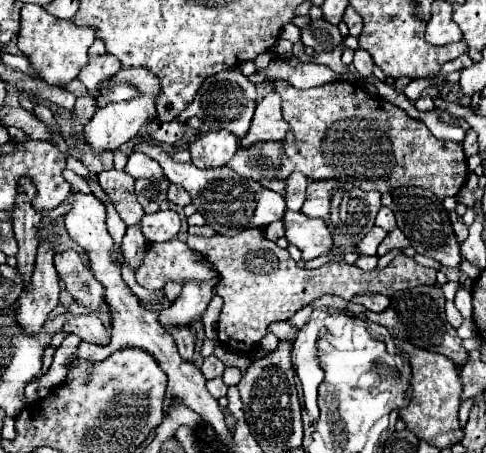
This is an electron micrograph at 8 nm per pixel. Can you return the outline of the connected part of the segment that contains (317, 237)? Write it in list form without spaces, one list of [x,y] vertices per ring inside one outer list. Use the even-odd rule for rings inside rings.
[[[287,209],[283,223],[285,223],[285,239],[301,249],[303,261],[315,259],[331,251],[331,231],[323,221]]]

